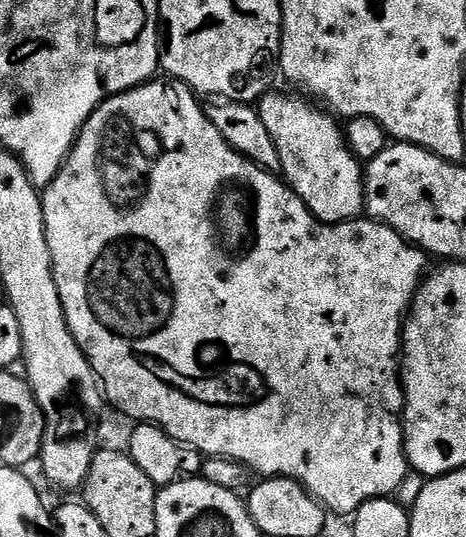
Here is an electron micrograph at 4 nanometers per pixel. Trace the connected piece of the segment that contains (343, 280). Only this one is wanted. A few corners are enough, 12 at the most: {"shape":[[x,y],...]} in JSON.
{"shape":[[187,85],[43,190],[102,392],[329,514],[410,472],[429,254]]}

